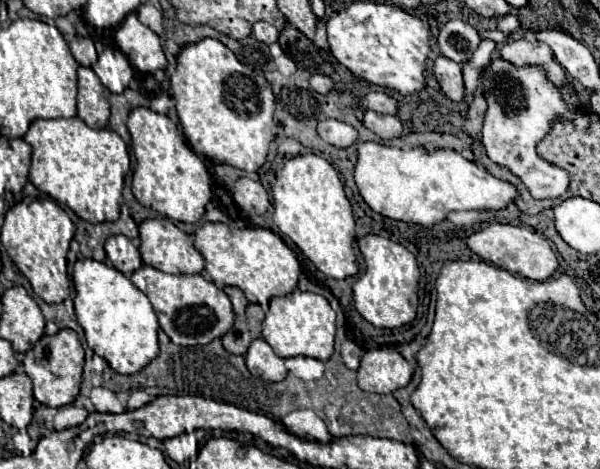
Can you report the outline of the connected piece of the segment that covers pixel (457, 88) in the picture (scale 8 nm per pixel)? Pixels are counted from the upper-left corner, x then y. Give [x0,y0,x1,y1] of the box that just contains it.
[434,56,464,102]

